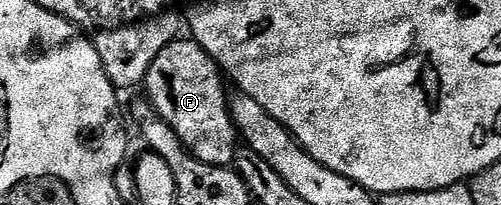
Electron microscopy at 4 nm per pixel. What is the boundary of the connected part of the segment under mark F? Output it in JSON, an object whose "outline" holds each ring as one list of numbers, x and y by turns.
{"outline":[[176,39,167,43,159,55,150,64,150,69,145,75,143,82,144,96,147,98,154,111,179,135,183,147,195,159,199,159,208,165,224,165,226,167,234,164,239,148,239,134,233,122,233,116,229,113,230,94,225,93,226,78,217,67,217,62,203,51,203,47,198,41,192,39]]}

